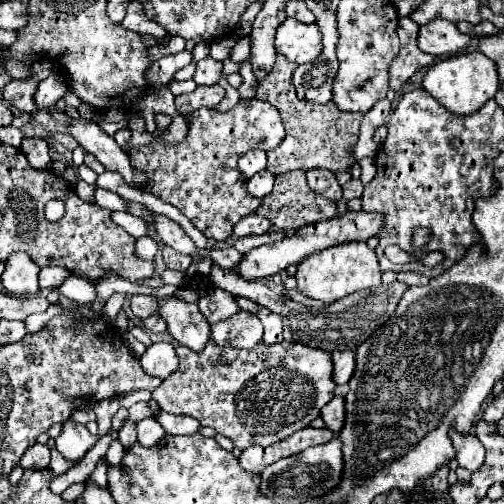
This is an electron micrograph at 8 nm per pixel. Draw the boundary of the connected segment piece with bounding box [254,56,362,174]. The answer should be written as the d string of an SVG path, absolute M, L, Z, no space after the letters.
M284 56L276 58L276 64L272 72L258 84L256 96L258 100L270 102L282 116L282 124L286 128L286 138L282 144L278 144L274 150L268 150L268 170L272 174L284 174L290 170L310 170L310 168L328 168L332 172L350 170L354 164L354 158L348 154L350 148L358 142L358 126L362 120L362 114L358 112L342 112L334 100L328 104L314 104L306 100L298 100L294 84L292 84L292 72L296 70L296 64L286 60Z

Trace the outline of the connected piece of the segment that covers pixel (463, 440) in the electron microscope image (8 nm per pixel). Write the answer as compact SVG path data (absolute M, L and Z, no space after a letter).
M450 432L452 444L456 448L456 460L460 468L466 468L468 472L476 472L484 462L484 448L478 444L476 436L460 436L458 432Z

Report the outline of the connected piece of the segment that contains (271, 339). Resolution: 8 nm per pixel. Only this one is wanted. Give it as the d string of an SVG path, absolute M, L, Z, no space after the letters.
M238 298L238 304L242 310L248 310L248 312L254 312L262 324L264 324L264 344L276 344L276 342L282 342L282 318L274 312L270 312L268 308L248 300L248 298Z

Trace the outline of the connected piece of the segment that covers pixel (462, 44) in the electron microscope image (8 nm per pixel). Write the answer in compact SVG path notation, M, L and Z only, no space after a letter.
M442 18L422 24L418 32L418 48L434 56L460 54L464 48L468 48L468 44L470 44L470 36L462 34L456 28L456 24L450 24L448 20Z

